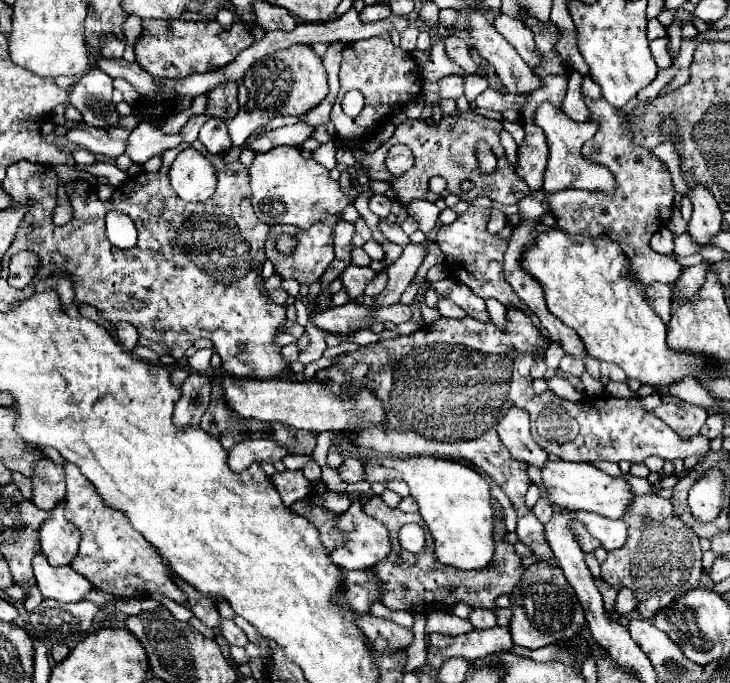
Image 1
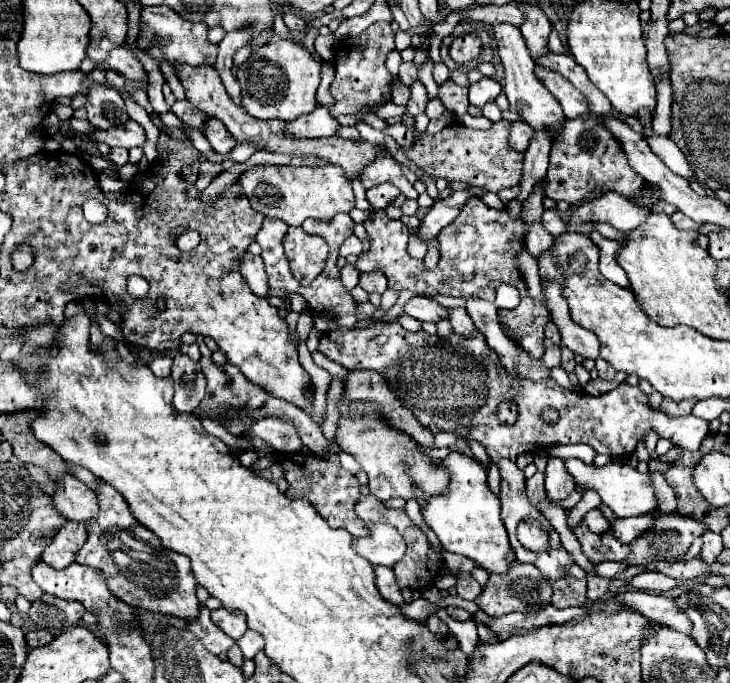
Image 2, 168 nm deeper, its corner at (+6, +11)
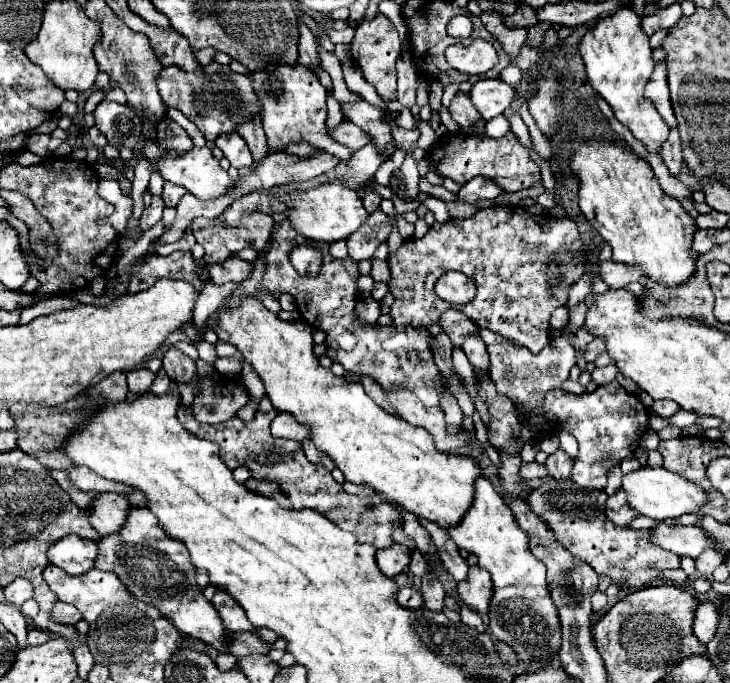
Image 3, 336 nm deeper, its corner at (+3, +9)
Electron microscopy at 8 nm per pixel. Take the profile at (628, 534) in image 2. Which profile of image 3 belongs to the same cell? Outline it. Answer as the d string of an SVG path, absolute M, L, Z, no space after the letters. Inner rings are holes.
M661 521L649 529L649 541L657 547L673 551L679 557L697 559L703 549L709 547L709 539L699 531L699 527L689 525L673 525L669 521Z

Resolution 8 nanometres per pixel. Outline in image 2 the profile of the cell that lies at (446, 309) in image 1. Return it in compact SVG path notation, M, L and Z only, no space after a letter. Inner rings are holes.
M448 309L450 313L450 323L454 327L454 333L460 335L460 337L468 337L470 333L474 333L474 323L472 319L468 317L468 313L464 309Z

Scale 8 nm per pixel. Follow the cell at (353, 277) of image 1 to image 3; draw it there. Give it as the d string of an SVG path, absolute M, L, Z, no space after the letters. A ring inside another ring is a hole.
M495 205L495 207L479 209L473 217L467 217L467 219L449 219L449 221L445 221L445 223L433 223L433 227L429 229L429 233L427 233L425 237L407 239L403 241L403 245L401 245L395 253L389 253L389 259L387 259L389 269L391 269L389 289L391 289L393 297L395 297L395 301L393 301L391 309L389 309L389 315L391 315L395 327L429 327L429 325L437 323L439 315L441 315L443 311L447 311L449 307L455 307L455 305L451 305L451 303L447 303L447 301L443 301L443 299L439 299L439 297L435 295L435 283L437 283L437 279L439 279L443 273L447 273L447 271L461 271L461 273L465 273L467 277L471 277L473 283L477 285L477 295L475 295L475 299L473 299L471 303L465 305L465 315L467 315L469 319L473 319L473 323L477 323L479 327L487 327L487 329L495 331L497 335L513 341L513 343L517 343L517 345L529 347L531 353L539 353L539 351L549 343L549 317L551 317L551 313L553 313L557 307L561 307L561 305L567 303L569 287L585 273L583 261L571 257L571 255L569 255L571 251L583 251L583 243L581 243L581 239L579 239L577 223L575 223L573 219L569 219L569 217L551 217L551 215L543 215L543 213L535 215L535 213L529 213L529 211L527 211L525 207L521 207L521 205L519 205L519 207L517 207L517 205L503 205L503 207L501 207L501 205ZM549 255L555 255L555 257L557 257L557 261L559 261L559 271L561 271L561 281L559 281L559 285L557 285L555 289L549 289L549 287L547 287L547 257L549 257Z

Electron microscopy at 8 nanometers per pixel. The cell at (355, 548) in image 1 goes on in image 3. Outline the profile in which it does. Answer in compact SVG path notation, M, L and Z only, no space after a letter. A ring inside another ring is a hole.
M393 543L387 549L377 549L379 571L391 579L395 579L395 575L403 573L407 569L409 561L411 561L411 551L405 545Z

